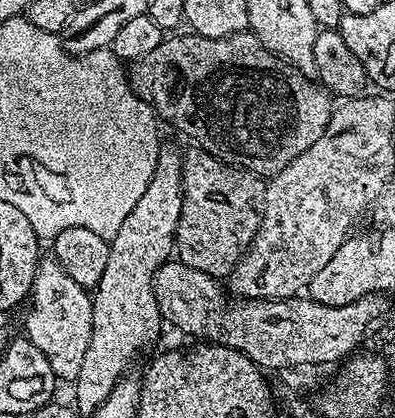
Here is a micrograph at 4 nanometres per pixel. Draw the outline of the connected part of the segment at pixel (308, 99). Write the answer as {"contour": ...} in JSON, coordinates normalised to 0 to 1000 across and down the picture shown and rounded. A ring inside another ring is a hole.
{"contour":[[[633,72],[608,74],[575,89],[514,89],[486,79],[458,81],[438,79],[410,91],[400,112],[382,117],[382,127],[372,127],[372,136],[344,144],[322,170],[337,220],[362,242],[372,242],[415,292],[420,285],[433,301],[451,304],[473,330],[489,333],[478,337],[486,337],[509,359],[534,366],[544,378],[562,380],[567,390],[585,390],[592,400],[613,400],[620,409],[641,409],[663,423],[704,419],[716,404],[727,404],[727,395],[737,395],[737,385],[747,385],[747,376],[757,376],[757,366],[777,366],[777,356],[787,356],[787,347],[797,347],[797,337],[808,337],[808,328],[828,309],[848,263],[846,239],[810,199],[765,175],[732,144],[709,141],[696,127],[678,122]]]}

